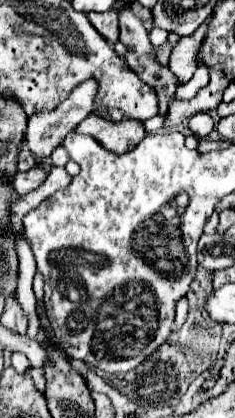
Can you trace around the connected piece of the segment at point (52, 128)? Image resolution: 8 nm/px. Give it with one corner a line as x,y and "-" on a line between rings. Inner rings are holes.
87,78
55,110
51,110
51,112
37,112
37,114
33,114
29,118
27,132
25,132
25,140
27,140
27,148
35,154
37,160
49,156
51,150
61,144
63,136
67,136
69,130
73,130
83,118
87,118
91,114
93,104
95,104
97,90
99,90
99,82
95,82
95,78

